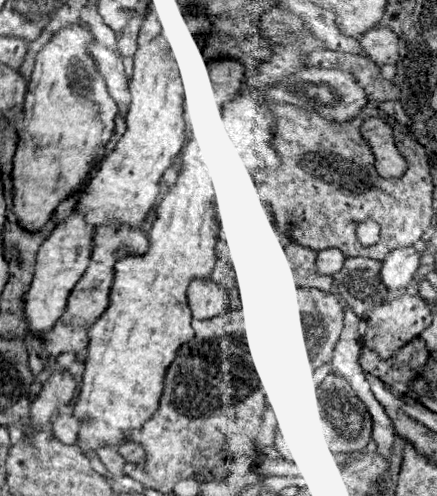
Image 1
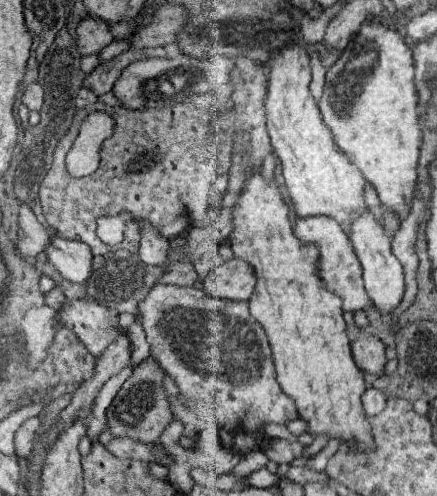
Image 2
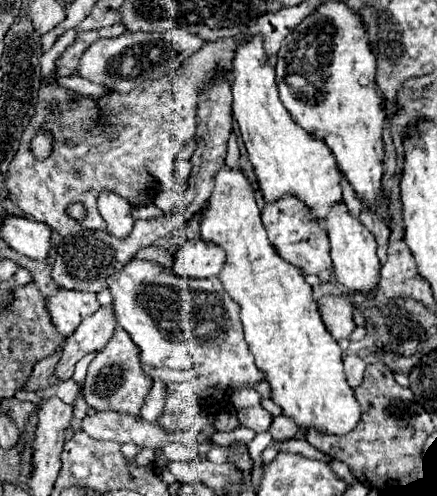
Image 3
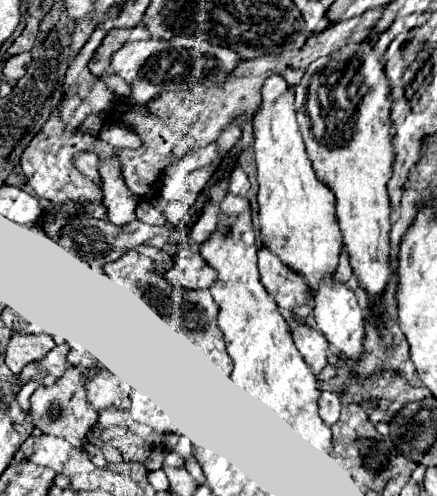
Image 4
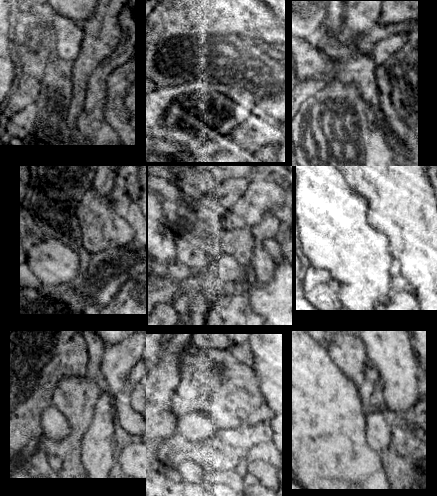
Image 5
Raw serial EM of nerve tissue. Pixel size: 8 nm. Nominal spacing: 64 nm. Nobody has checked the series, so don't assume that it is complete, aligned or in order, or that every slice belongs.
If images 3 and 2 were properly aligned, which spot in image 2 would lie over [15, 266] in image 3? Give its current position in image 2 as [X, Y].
[46, 282]

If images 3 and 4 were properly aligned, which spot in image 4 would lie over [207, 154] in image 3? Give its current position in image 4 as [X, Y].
[215, 169]

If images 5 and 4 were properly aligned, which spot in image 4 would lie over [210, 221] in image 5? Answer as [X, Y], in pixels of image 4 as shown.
[178, 179]

